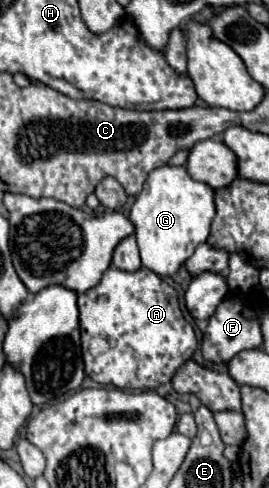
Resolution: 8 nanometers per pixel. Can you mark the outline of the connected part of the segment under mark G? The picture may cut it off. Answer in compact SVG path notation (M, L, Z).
M162 165L154 169L130 209L142 265L160 277L172 277L178 273L194 249L208 239L212 217L214 191L206 183L194 181L184 167Z

